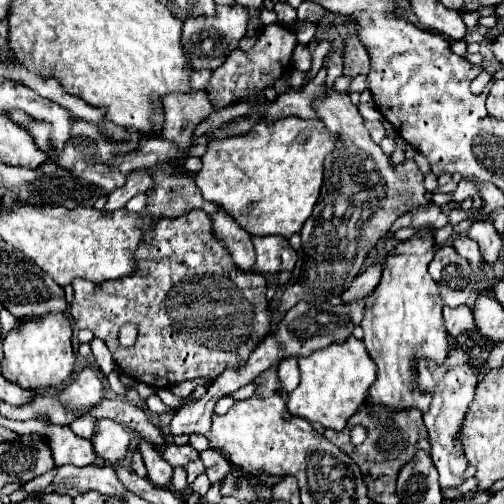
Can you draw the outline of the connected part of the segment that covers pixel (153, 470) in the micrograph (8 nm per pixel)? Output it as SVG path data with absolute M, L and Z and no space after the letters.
M139 442L137 450L141 452L143 456L143 462L147 466L147 478L155 484L155 486L167 486L171 482L171 474L173 474L173 468L161 458L159 450L149 444L149 442Z

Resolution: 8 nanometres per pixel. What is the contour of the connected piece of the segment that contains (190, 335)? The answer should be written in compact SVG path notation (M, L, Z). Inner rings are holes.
M191 210L185 216L177 216L177 220L157 220L153 230L143 234L135 252L135 264L139 266L137 272L121 280L93 284L91 280L77 278L71 282L75 292L71 302L73 322L79 328L89 328L107 344L125 376L145 382L151 388L167 388L199 376L215 380L225 368L241 368L253 348L267 336L271 310L265 298L265 278L257 272L237 272L223 242L213 236L211 218L205 212ZM189 254L195 254L197 260L187 262L187 258L193 258ZM127 322L139 330L131 348L119 344L119 330Z

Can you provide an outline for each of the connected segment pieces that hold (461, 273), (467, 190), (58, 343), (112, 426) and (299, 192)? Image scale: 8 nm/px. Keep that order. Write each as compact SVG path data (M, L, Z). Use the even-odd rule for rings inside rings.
M451 244L437 248L433 262L429 264L429 274L441 288L443 304L455 308L469 304L475 292L475 274L469 262L461 258Z
M461 180L461 182L457 184L457 188L455 188L453 194L433 194L433 202L437 202L437 204L447 204L447 202L459 204L459 202L463 202L463 200L467 200L467 198L477 198L477 196L479 196L477 186L475 186L473 182Z
M49 312L39 316L37 320L21 320L19 326L5 336L3 350L5 356L1 360L1 374L13 384L21 388L35 390L45 386L61 386L67 384L73 376L73 346L71 346L73 326L67 314Z
M97 420L95 428L97 430L91 438L95 454L101 456L103 460L107 460L109 464L119 462L129 448L129 434L127 434L125 426L121 426L119 422L113 422L113 420Z
M289 116L289 118L281 118L281 120L275 120L271 124L265 124L265 122L259 122L249 134L245 136L235 136L235 138L229 138L229 140L211 140L207 144L207 150L205 154L201 156L201 162L203 162L203 168L197 172L195 180L197 180L197 186L201 190L201 194L205 196L205 200L209 202L215 202L215 204L221 204L221 208L243 228L247 230L249 234L257 234L257 236L269 236L269 234L281 234L285 238L291 238L293 232L299 232L305 224L305 220L309 218L309 212L313 212L313 204L317 202L317 196L319 196L319 190L321 190L321 184L323 184L323 158L327 152L331 152L335 148L335 142L337 142L337 136L331 136L325 128L325 124L321 120L301 120L301 118L295 118L295 116Z

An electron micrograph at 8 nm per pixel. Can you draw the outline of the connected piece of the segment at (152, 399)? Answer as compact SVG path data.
M151 394L151 396L147 398L147 408L149 408L151 412L157 412L157 414L163 414L163 412L175 412L175 410L171 410L169 406L165 406L165 404L159 400L157 394Z

